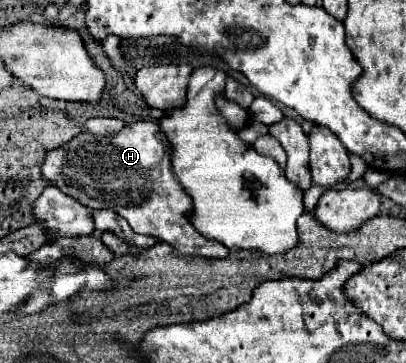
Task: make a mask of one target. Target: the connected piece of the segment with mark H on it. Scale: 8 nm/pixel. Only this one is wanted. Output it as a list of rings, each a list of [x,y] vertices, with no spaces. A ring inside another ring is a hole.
[[[154,121],[126,125],[116,137],[80,133],[66,145],[46,155],[42,173],[62,193],[78,199],[90,209],[114,209],[136,233],[170,243],[182,255],[228,257],[230,249],[204,237],[190,223],[192,199],[184,193],[172,171],[172,145]]]

